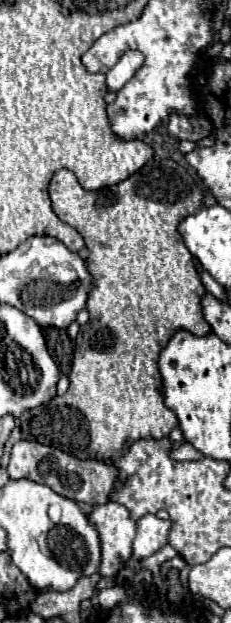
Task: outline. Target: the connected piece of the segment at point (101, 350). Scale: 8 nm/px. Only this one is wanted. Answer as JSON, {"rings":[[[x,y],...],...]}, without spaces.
{"rings":[[[166,158],[150,160],[124,182],[98,192],[84,190],[70,170],[58,170],[50,182],[50,198],[56,216],[84,236],[90,250],[86,264],[96,278],[96,286],[90,292],[86,306],[90,322],[82,328],[82,344],[80,338],[76,340],[70,390],[64,396],[52,398],[44,408],[22,414],[20,434],[24,440],[36,440],[66,450],[76,458],[122,458],[132,442],[170,436],[178,426],[174,410],[164,404],[162,374],[158,370],[158,356],[168,340],[178,330],[190,330],[194,336],[206,336],[212,332],[202,314],[202,298],[206,294],[204,284],[194,266],[194,256],[188,252],[178,232],[178,224],[202,208],[204,190],[194,172],[188,172],[186,166]]]}

